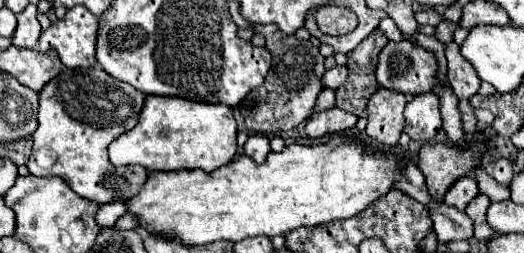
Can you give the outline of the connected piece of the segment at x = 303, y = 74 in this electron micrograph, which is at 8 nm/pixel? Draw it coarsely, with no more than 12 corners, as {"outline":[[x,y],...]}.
{"outline":[[253,25],[273,65],[241,103],[253,133],[289,131],[315,111],[325,57],[311,41]]}

